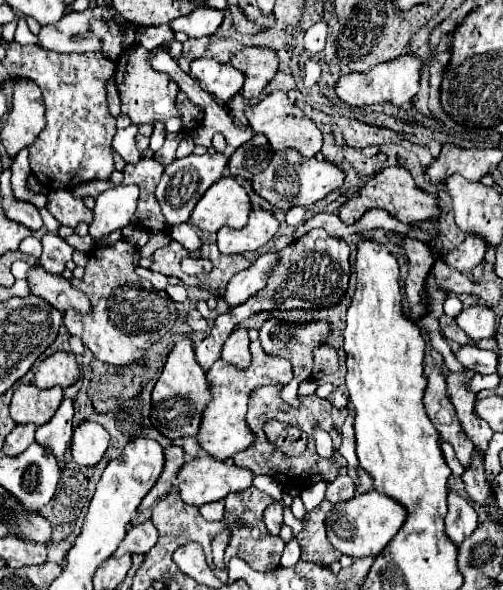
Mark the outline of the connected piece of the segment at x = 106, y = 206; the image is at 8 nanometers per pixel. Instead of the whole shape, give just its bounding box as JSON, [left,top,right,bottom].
[90,185,138,241]

